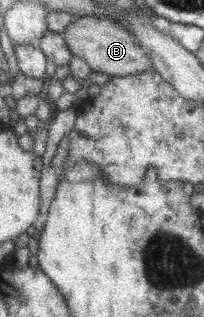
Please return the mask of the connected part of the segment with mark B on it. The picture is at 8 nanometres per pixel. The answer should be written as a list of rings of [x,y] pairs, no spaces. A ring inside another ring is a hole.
[[[78,17],[63,32],[66,44],[73,56],[77,56],[97,73],[107,73],[110,78],[151,72],[152,65],[145,50],[137,44],[135,36],[128,27],[116,23],[113,19],[99,17]]]

